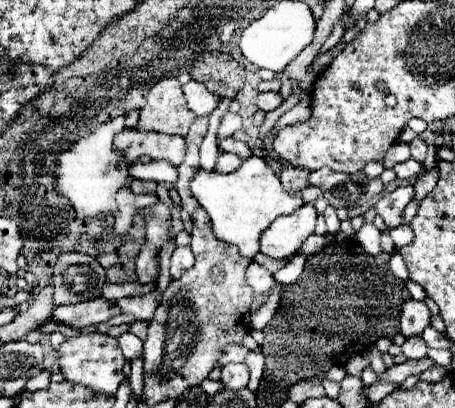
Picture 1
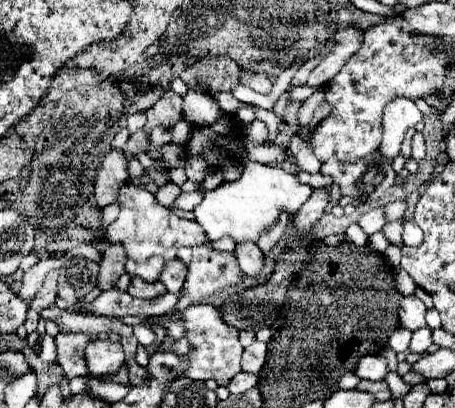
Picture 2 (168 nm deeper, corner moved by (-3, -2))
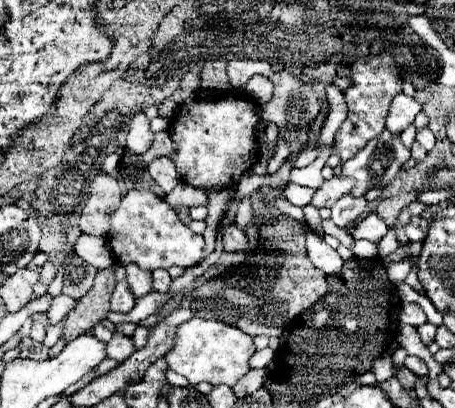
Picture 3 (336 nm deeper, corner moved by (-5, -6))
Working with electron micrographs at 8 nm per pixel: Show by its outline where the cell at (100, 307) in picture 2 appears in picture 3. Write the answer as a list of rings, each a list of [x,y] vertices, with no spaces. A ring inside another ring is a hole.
[[[116,282],[114,294],[112,294],[112,304],[110,310],[112,312],[130,312],[134,308],[134,294],[128,286],[128,282]]]

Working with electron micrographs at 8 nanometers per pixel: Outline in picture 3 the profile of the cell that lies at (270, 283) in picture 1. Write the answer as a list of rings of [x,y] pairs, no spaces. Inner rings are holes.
[[[228,224],[222,228],[222,242],[226,252],[240,252],[246,246],[246,236],[242,230],[238,230],[234,224]]]

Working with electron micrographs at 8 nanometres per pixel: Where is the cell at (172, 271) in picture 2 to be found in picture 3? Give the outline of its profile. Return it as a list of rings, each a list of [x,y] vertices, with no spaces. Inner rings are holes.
[[[154,270],[152,272],[152,290],[154,292],[168,292],[170,282],[172,282],[172,278],[166,270]]]

